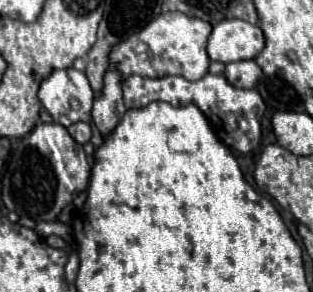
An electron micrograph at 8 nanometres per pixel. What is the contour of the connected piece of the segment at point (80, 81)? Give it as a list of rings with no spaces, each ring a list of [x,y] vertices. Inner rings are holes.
[[[74,67],[48,75],[40,83],[38,99],[42,107],[52,115],[52,119],[64,127],[70,127],[78,121],[90,121],[94,93],[88,85],[86,75]],[[70,99],[76,99],[80,107],[72,109]]]

